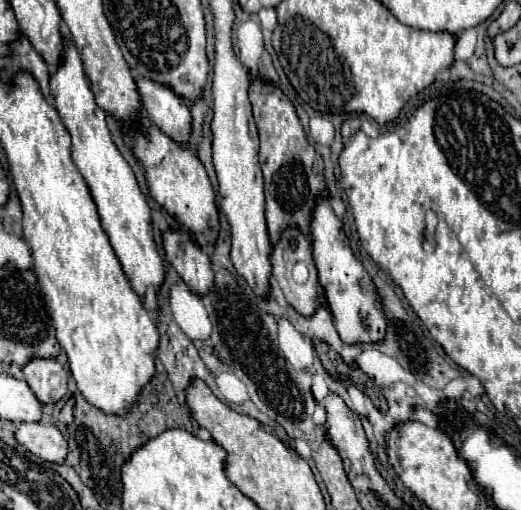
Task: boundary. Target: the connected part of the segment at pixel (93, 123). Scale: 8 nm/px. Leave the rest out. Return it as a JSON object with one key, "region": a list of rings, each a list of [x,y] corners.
{"region":[[[63,38],[61,60],[53,70],[53,74],[49,76],[49,86],[51,86],[53,106],[57,108],[65,128],[71,134],[73,164],[85,178],[85,184],[89,186],[89,192],[99,212],[101,226],[107,232],[117,258],[121,260],[133,290],[139,296],[145,296],[145,288],[147,286],[159,288],[165,274],[163,260],[157,254],[157,248],[153,242],[151,210],[145,202],[145,196],[139,190],[139,184],[135,180],[131,166],[125,162],[125,158],[121,156],[121,152],[117,150],[111,138],[111,132],[105,122],[105,112],[95,104],[87,76],[83,72],[79,50],[69,38]]]}

